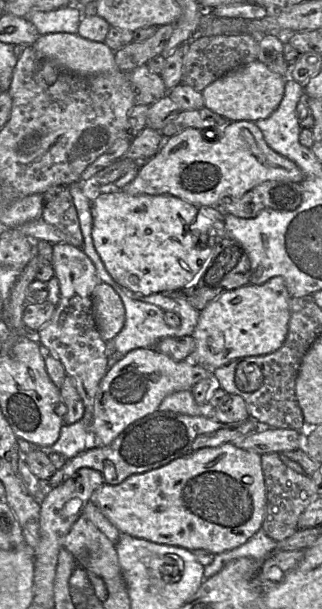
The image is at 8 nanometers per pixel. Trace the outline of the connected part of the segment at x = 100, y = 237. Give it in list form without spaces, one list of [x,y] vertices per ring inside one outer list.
[[[100,191],[92,200],[91,212],[93,244],[107,272],[121,287],[144,296],[177,291],[190,285],[200,274],[216,245],[216,236],[209,224],[200,220],[199,207],[172,195]]]

